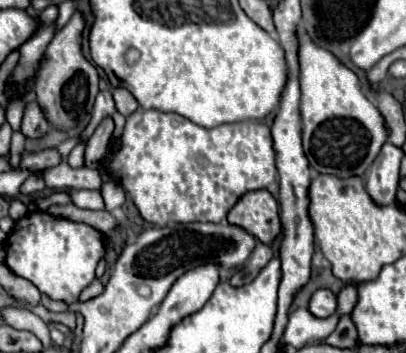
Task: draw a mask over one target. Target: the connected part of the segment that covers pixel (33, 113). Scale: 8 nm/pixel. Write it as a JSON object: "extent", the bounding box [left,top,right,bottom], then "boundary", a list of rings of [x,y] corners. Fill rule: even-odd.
{"extent":[22,101,48,139],"boundary":[[[32,101],[26,105],[24,109],[24,119],[22,119],[22,135],[30,137],[30,139],[40,139],[42,135],[46,135],[48,131],[48,121],[44,119],[44,113],[40,111],[38,103]]]}

